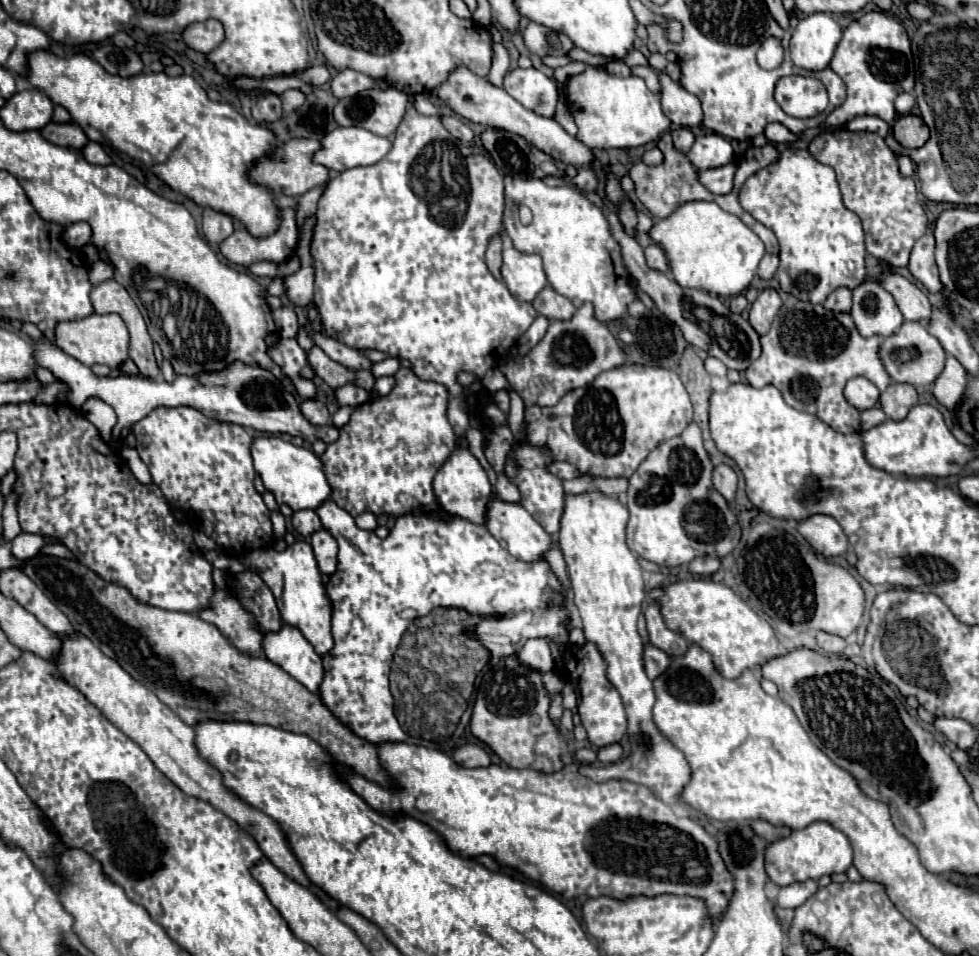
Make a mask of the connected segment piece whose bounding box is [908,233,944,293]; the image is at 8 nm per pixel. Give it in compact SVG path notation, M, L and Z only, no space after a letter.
M926 233L922 239L916 241L912 255L910 255L910 273L930 291L930 293L944 293L944 283L938 275L938 265L934 259L934 235Z

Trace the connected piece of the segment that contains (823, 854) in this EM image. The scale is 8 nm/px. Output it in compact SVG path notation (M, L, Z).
M818 821L804 829L792 831L790 837L768 845L766 849L766 871L776 885L790 885L806 879L820 879L822 875L846 873L852 865L852 847L848 837L834 829L830 823Z

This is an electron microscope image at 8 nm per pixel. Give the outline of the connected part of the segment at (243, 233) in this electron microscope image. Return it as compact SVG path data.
M282 209L280 229L274 235L266 239L256 239L244 227L240 227L220 243L220 253L234 265L250 267L258 261L282 263L296 251L296 245L296 213L294 209Z

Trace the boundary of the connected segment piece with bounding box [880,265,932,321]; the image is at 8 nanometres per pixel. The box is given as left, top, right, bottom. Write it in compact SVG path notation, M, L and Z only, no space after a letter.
M882 265L882 267L884 267L884 273L880 277L880 285L888 293L892 293L904 319L908 319L908 321L930 319L932 305L930 305L928 297L914 283L910 283L906 277L898 275L890 265Z

